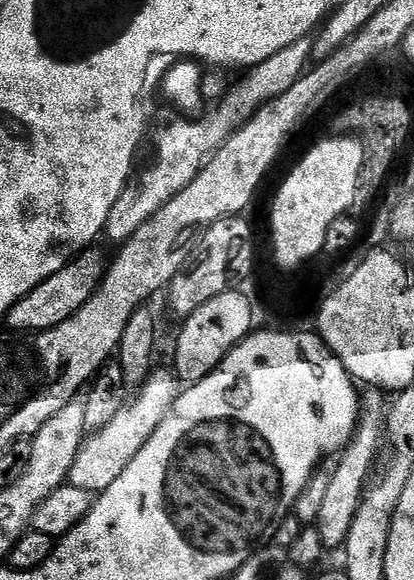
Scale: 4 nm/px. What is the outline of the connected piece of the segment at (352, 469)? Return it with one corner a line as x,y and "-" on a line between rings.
369,389
366,392
361,399
361,417
357,421
357,431
349,444
340,452
336,460
338,461
337,468
331,471
330,485
315,524
319,537
323,537
326,552
329,553
333,553
336,547
337,550
344,548
347,533
351,533
351,521
355,521
355,513
359,513
359,505
365,498
367,484
370,482
369,474
372,473
373,466
377,463
377,454
380,453
381,447
383,451
383,444
387,439
385,433
386,396
377,389

